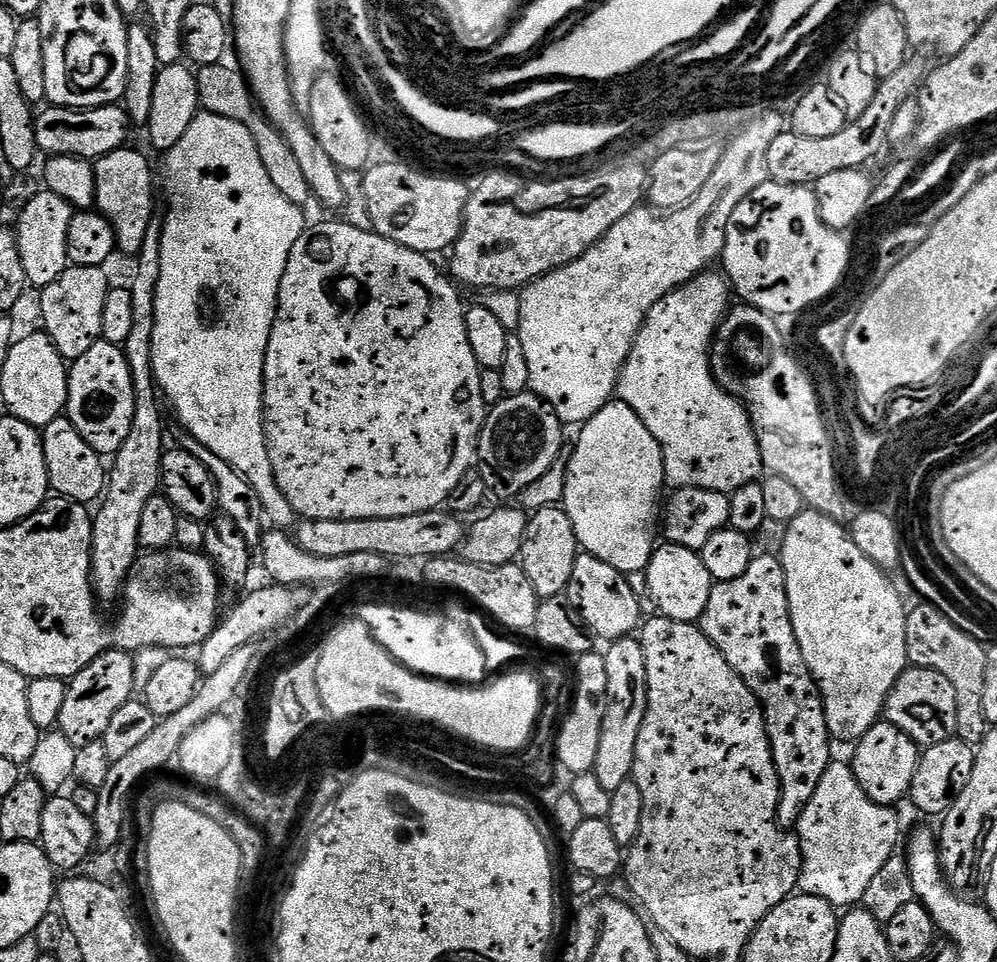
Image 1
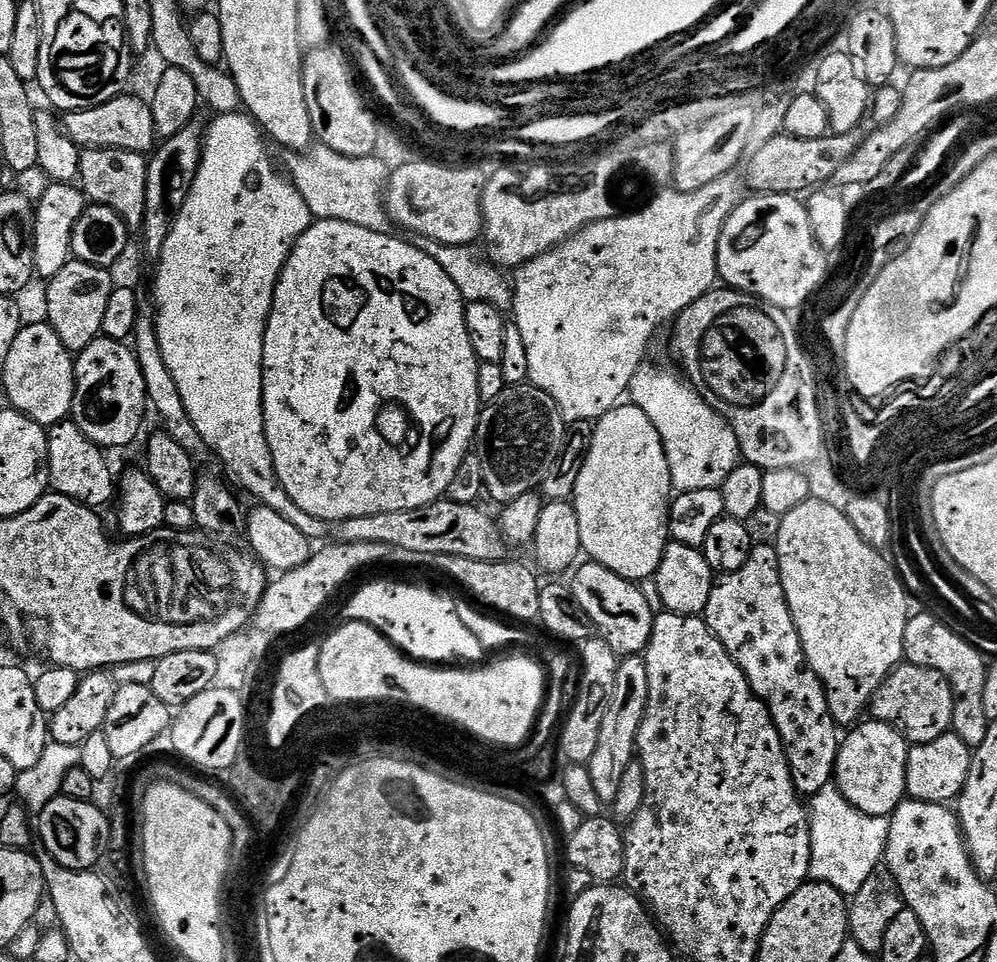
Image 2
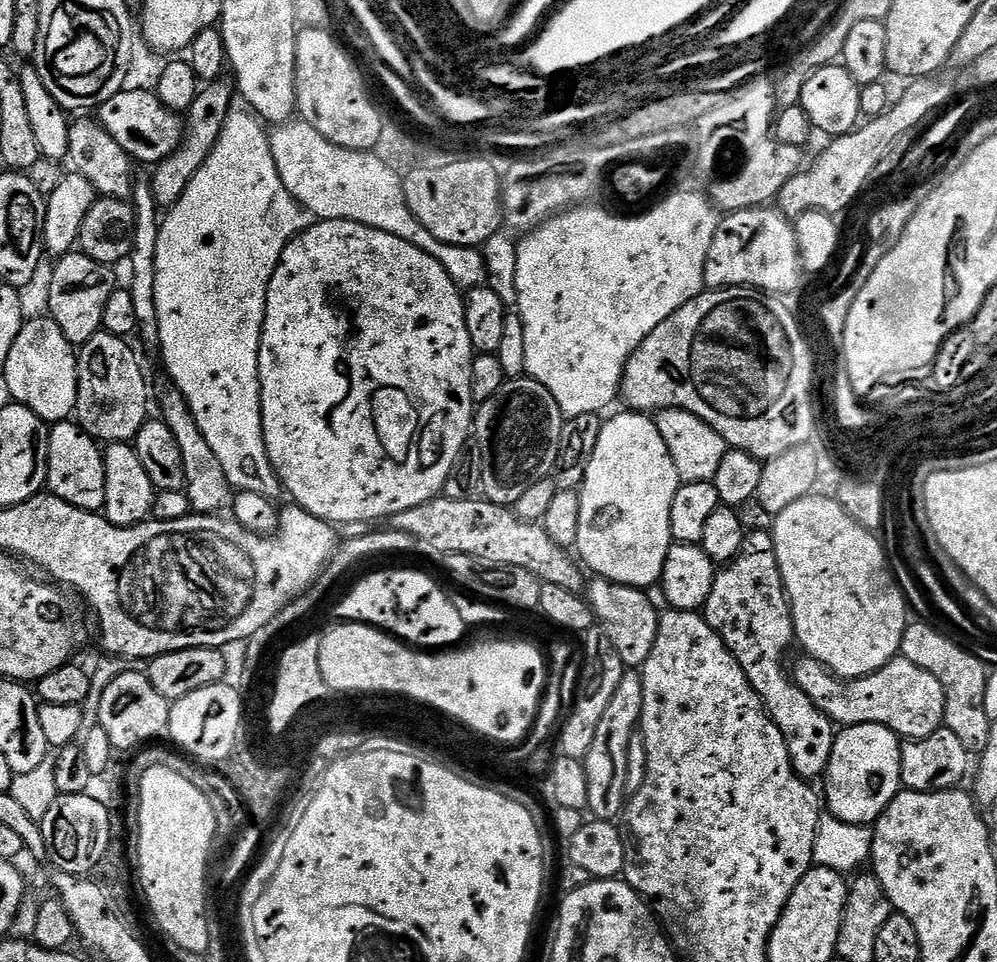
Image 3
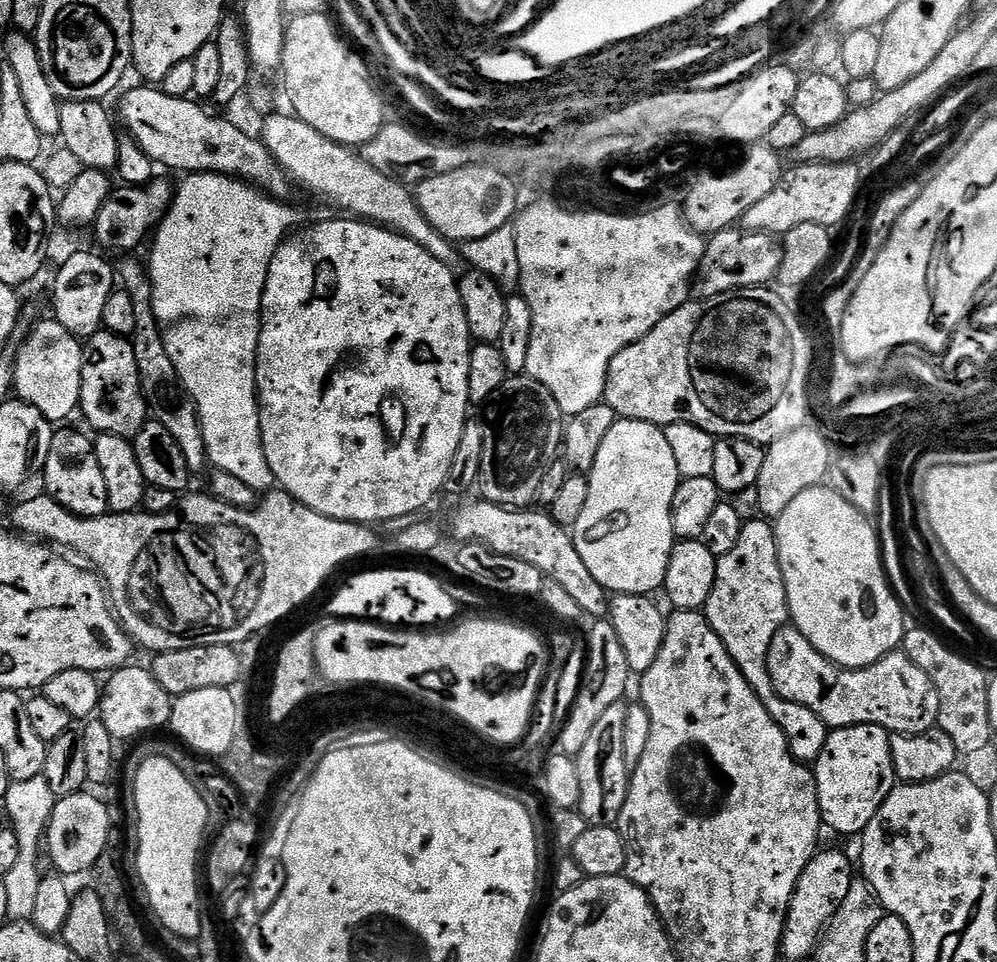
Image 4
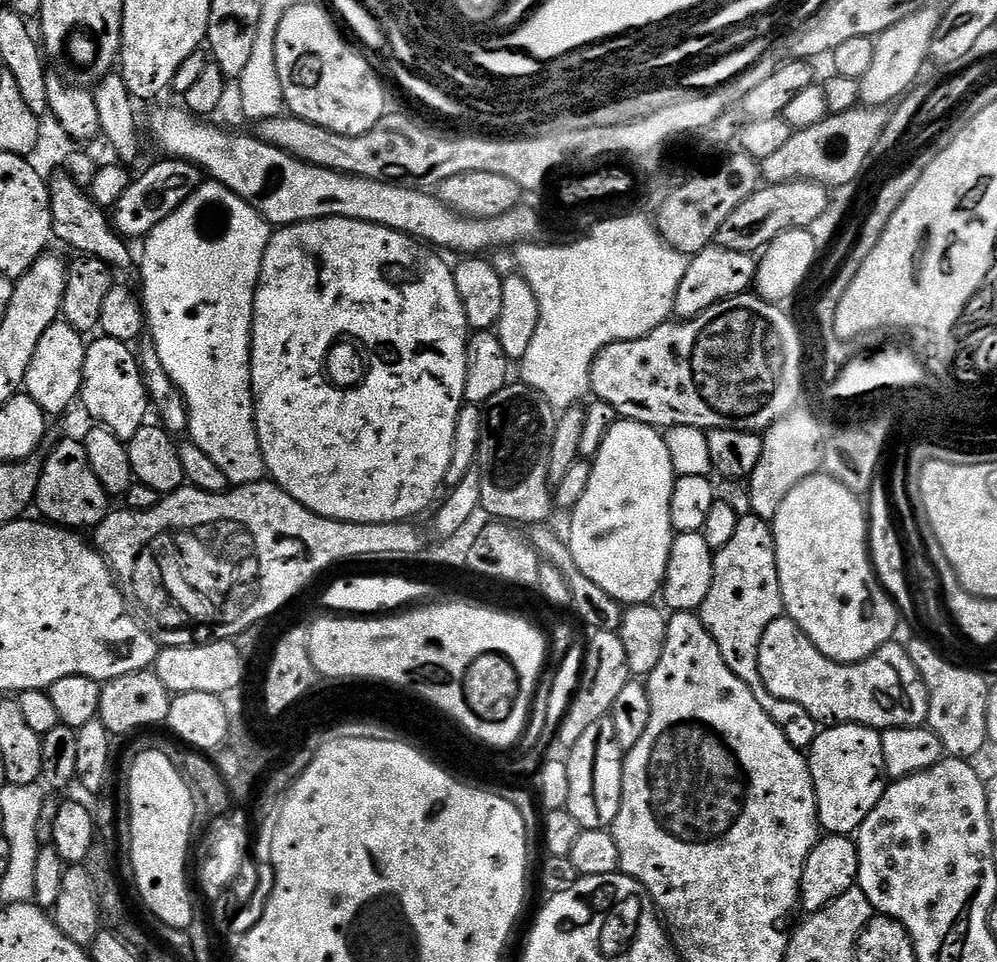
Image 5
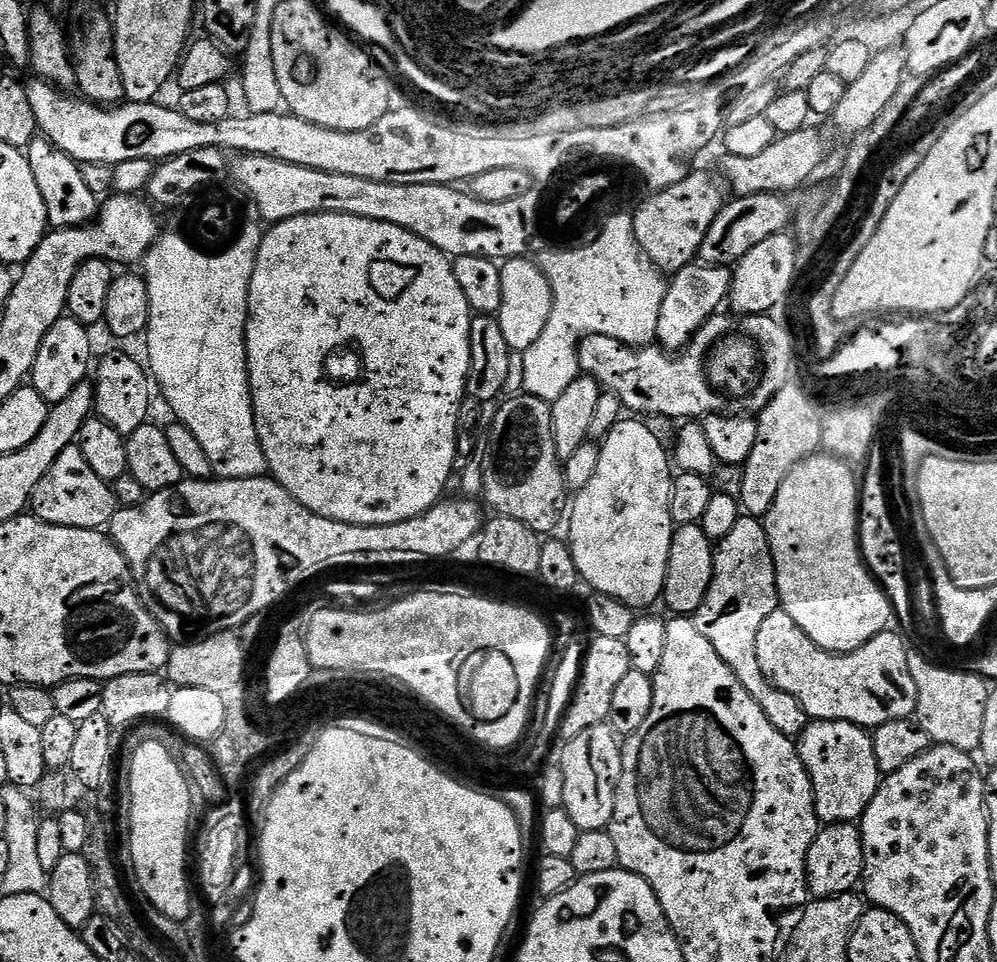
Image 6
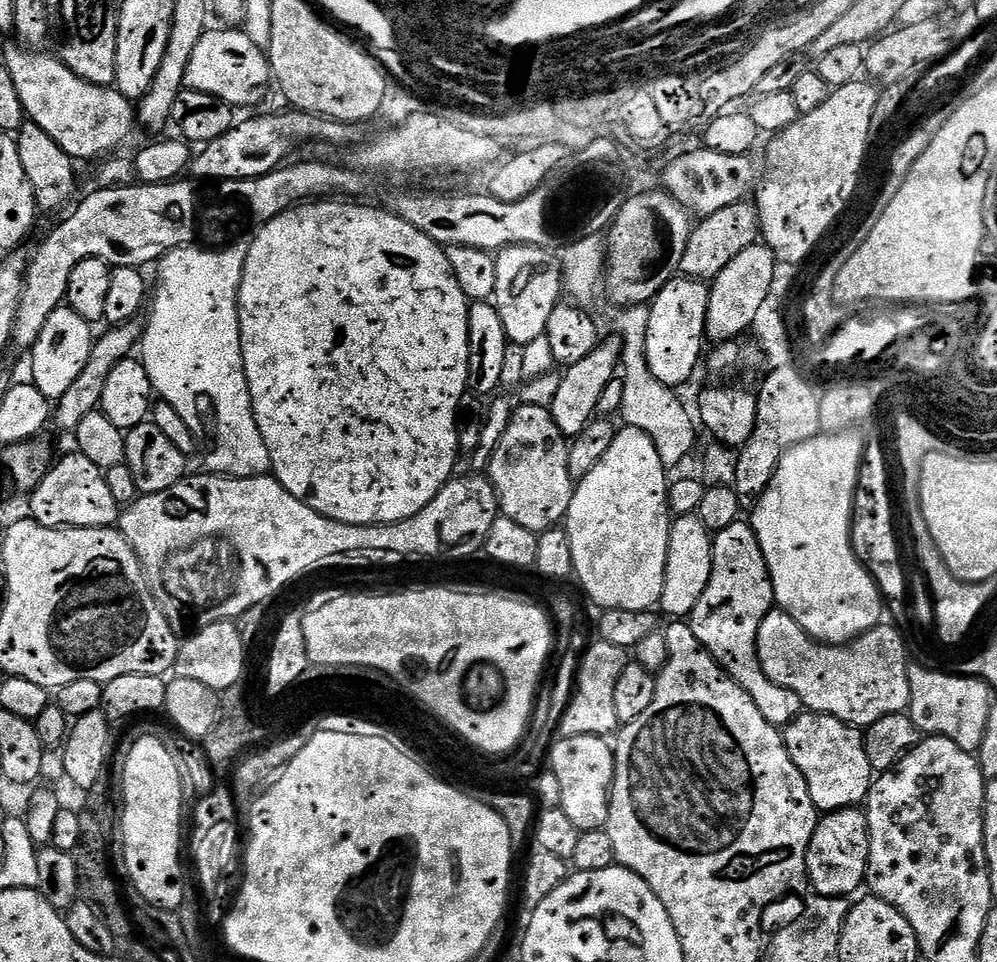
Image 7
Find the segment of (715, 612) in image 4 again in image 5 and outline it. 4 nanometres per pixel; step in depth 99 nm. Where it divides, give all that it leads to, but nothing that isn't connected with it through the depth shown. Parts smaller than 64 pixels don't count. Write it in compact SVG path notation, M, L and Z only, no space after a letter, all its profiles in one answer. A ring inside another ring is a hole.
M741 516L738 527L726 546L722 546L714 555L714 582L710 582L710 594L706 602L698 609L698 615L704 628L714 638L718 650L722 650L722 662L746 682L750 694L758 698L758 706L784 731L790 746L807 750L814 738L820 733L821 725L816 723L802 706L774 698L762 682L758 670L758 646L766 626L785 615L782 586L778 582L778 562L776 561L776 543L772 525L757 516Z

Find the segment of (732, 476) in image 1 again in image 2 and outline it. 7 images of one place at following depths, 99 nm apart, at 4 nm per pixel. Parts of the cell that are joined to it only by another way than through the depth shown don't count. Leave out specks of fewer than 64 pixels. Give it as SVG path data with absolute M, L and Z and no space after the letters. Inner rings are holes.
M645 362L632 379L630 400L650 418L650 422L654 422L677 493L719 488L742 463L740 443L734 430L696 393L683 375L675 376L668 368Z

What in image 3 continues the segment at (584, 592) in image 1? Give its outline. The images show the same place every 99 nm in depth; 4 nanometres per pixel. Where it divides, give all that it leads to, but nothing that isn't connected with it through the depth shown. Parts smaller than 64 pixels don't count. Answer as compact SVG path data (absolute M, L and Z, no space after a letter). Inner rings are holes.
M592 578L586 584L586 599L592 615L598 621L604 637L618 650L618 658L632 670L639 669L654 650L654 638L658 634L660 613L650 606L650 598L643 588L631 588L613 580Z

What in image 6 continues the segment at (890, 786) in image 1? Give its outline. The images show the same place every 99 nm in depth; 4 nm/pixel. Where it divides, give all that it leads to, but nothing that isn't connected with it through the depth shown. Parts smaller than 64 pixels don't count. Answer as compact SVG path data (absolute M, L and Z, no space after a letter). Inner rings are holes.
M813 720L798 738L798 751L816 796L816 819L821 825L859 821L880 788L882 773L874 759L871 735L857 724Z

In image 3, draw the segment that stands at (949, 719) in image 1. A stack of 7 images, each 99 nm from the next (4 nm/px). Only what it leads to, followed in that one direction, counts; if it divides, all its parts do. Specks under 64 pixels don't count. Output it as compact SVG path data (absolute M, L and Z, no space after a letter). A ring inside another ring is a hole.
M801 655L801 660L791 665L790 671L796 685L831 718L833 725L849 724L881 724L895 732L901 738L921 740L934 730L938 730L944 722L944 691L942 682L934 678L922 666L914 666L914 662L897 658L886 666L882 666L869 676L859 676L856 680L841 680L812 656Z

